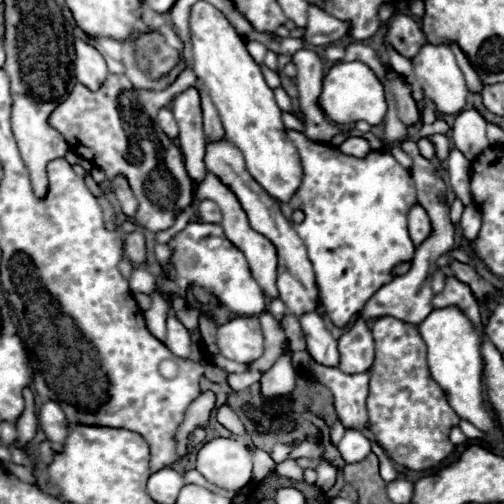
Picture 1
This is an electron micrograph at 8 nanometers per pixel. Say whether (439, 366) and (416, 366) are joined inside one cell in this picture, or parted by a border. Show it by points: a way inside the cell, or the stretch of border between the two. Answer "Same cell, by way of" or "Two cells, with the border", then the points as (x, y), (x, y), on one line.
Two cells, with the border (418, 327), (420, 336), (427, 348), (427, 363), (430, 376), (444, 390), (448, 404), (450, 404), (452, 410), (461, 419)

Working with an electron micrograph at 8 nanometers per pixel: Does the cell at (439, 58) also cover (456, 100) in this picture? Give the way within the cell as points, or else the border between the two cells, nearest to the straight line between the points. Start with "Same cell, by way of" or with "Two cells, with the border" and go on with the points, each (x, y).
Same cell, by way of (434, 80)

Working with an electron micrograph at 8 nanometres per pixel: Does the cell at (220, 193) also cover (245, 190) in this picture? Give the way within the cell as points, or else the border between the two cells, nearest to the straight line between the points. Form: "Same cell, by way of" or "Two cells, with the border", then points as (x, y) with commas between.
Two cells, with the border (207, 171), (216, 174), (226, 186), (232, 189), (232, 192), (240, 200), (240, 204), (242, 204), (242, 208), (246, 211), (248, 218)

